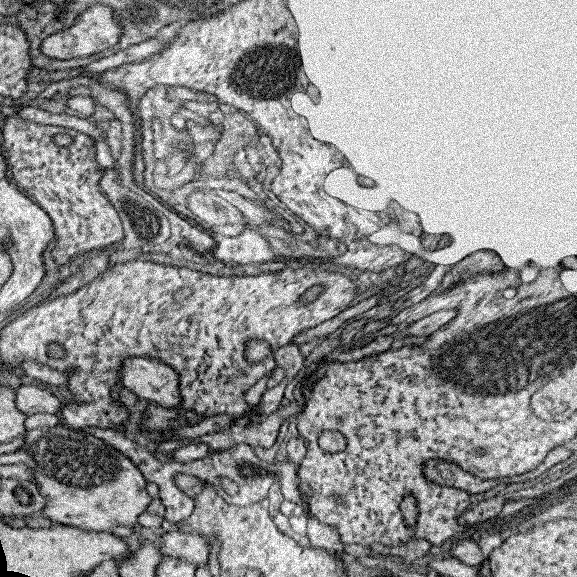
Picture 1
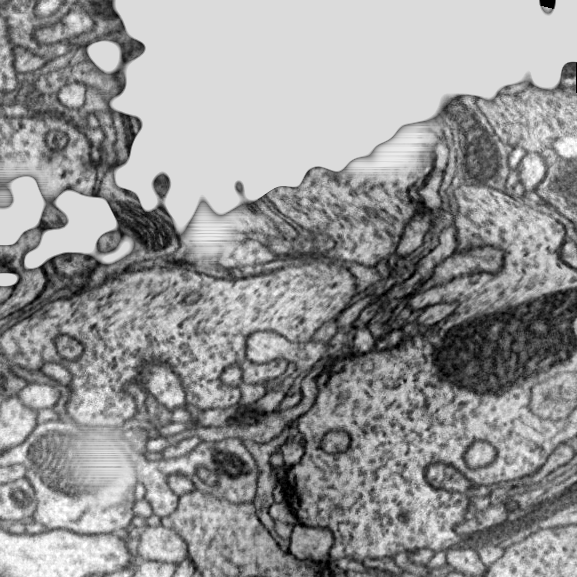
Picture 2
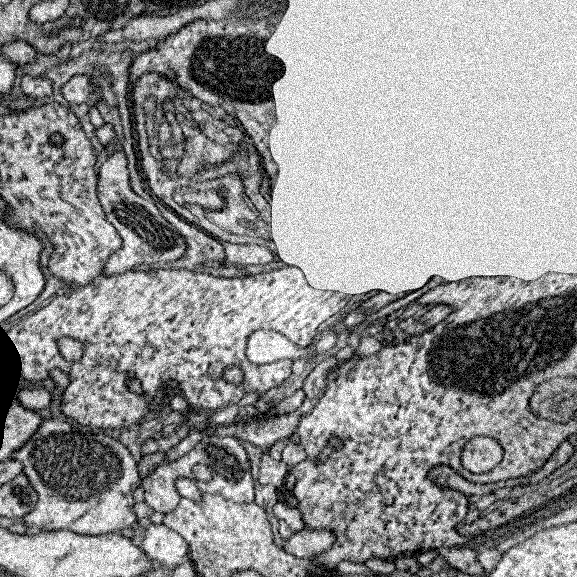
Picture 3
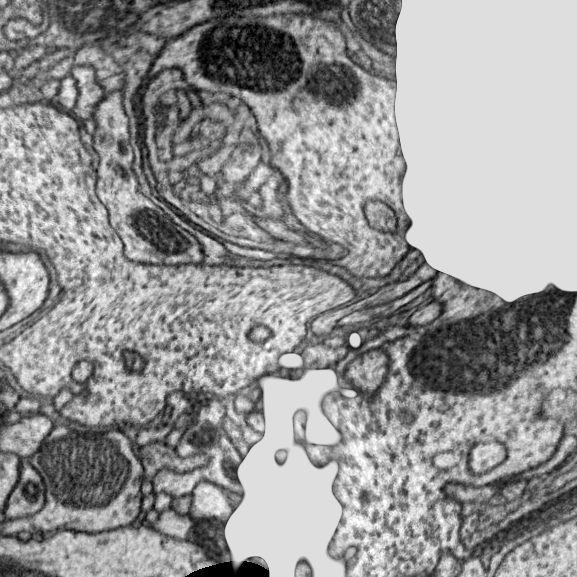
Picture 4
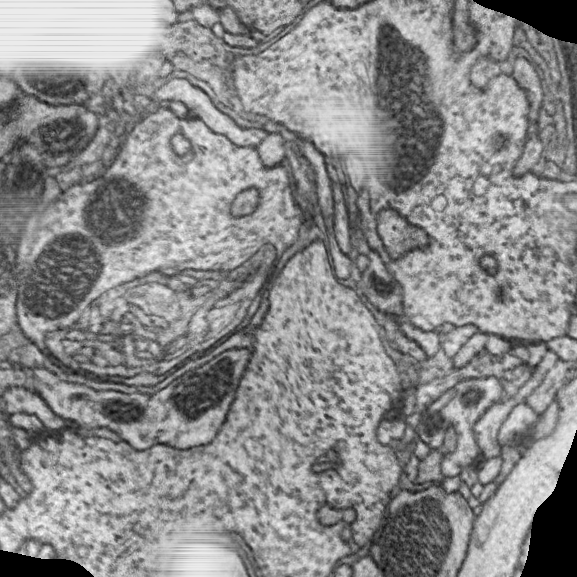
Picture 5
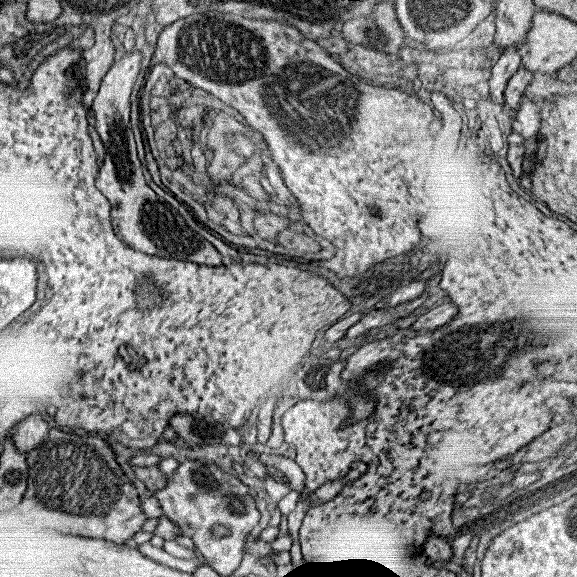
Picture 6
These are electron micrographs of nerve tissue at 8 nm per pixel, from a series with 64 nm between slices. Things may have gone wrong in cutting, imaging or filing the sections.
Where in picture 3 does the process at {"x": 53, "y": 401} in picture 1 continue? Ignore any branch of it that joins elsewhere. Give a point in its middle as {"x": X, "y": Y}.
{"x": 32, "y": 399}

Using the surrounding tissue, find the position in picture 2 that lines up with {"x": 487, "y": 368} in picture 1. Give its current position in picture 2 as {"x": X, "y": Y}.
{"x": 487, "y": 362}

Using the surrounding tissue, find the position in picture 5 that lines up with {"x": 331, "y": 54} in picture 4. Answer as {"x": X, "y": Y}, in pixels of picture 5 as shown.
{"x": 84, "y": 198}

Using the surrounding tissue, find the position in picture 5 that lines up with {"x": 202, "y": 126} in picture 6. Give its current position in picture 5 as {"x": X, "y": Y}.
{"x": 126, "y": 314}

